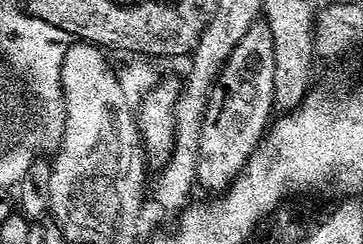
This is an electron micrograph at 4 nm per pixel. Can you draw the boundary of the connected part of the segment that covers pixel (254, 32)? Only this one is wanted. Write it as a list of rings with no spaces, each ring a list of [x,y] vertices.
[[[257,20],[234,45],[212,85],[198,136],[196,182],[199,185],[216,190],[212,192],[227,190],[265,137],[273,117],[272,110],[276,106],[275,64],[275,36],[267,21]]]

